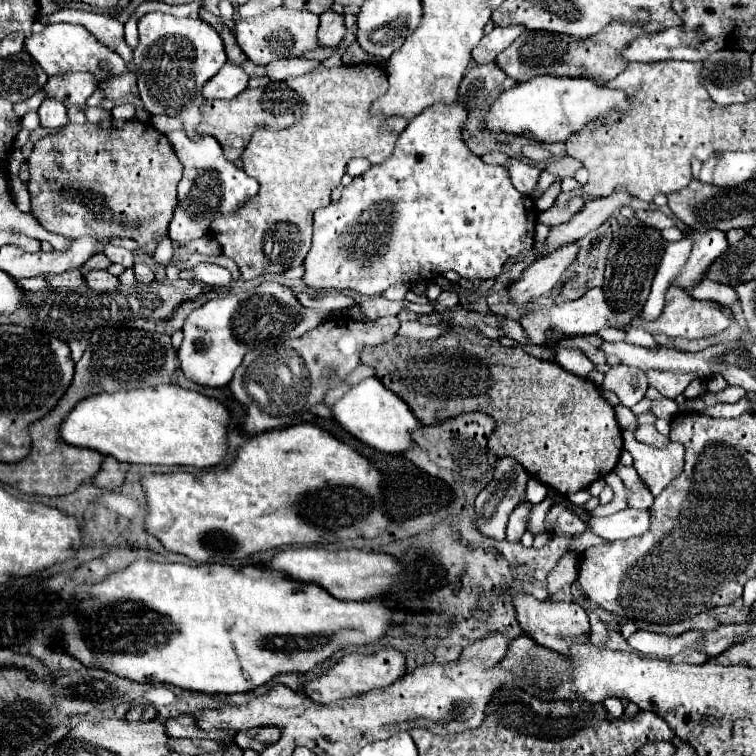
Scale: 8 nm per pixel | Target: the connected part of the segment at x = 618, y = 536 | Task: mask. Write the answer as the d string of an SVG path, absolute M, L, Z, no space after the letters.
M625 508L605 518L593 518L591 530L597 536L603 536L613 542L613 540L625 540L625 538L633 538L647 532L649 522L651 522L649 510Z

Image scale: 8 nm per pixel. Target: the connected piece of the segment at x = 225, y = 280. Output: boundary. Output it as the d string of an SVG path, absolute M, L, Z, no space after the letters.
M197 264L193 270L195 270L195 278L209 286L229 286L233 282L231 272L217 264Z

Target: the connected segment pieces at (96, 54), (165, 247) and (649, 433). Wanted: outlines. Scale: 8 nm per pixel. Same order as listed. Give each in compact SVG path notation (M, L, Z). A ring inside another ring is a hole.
M49 24L43 32L33 34L25 40L27 52L39 62L39 66L49 76L71 74L71 72L89 72L95 76L97 82L107 82L123 72L129 70L127 62L105 44L101 44L87 28L73 26L73 24Z
M165 238L165 242L161 242L157 246L157 252L155 252L153 258L155 258L155 262L159 266L167 266L167 262L171 260L171 256L173 256L173 242L169 238Z
M643 424L635 430L635 438L639 438L639 442L643 444L649 444L649 446L655 446L655 448L663 448L667 446L671 440L667 436L661 436L653 424Z

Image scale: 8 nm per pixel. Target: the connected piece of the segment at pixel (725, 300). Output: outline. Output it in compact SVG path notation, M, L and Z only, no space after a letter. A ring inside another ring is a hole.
M709 280L699 282L699 286L689 288L687 292L697 300L715 300L725 306L733 306L737 300L737 292L731 286L723 286L719 282L709 282Z

